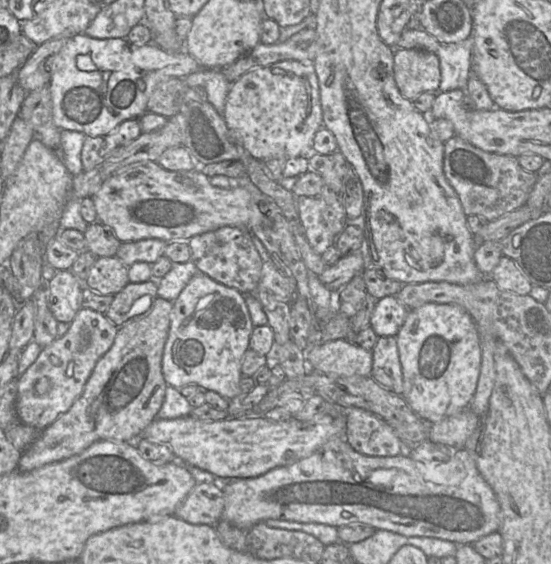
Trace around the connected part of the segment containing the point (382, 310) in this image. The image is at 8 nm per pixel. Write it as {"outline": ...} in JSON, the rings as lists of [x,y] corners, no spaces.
{"outline":[[[385,296],[375,304],[370,327],[378,337],[396,336],[405,321],[408,310],[396,296]]]}

